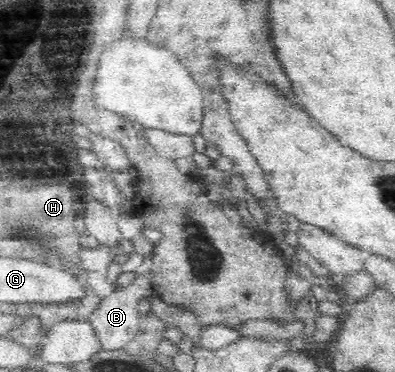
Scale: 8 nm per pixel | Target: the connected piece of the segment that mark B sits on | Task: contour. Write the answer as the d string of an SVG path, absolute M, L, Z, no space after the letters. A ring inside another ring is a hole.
M151 271L136 275L131 285L113 290L109 295L100 298L100 303L88 317L89 325L95 329L96 337L101 341L101 347L107 350L125 348L138 335L138 325L141 321L137 305L143 296L153 295Z

